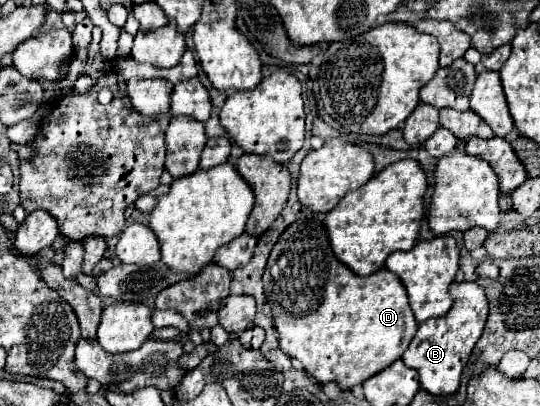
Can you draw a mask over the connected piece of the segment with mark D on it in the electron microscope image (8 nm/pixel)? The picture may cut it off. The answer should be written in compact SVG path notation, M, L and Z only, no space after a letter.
M308 217L292 223L276 241L264 275L264 295L272 307L272 319L278 331L280 349L302 363L302 367L318 381L336 381L342 389L352 389L364 383L374 373L386 369L392 361L400 359L416 333L416 319L408 305L408 295L396 273L378 269L368 277L360 277L336 259L326 225L320 217Z

